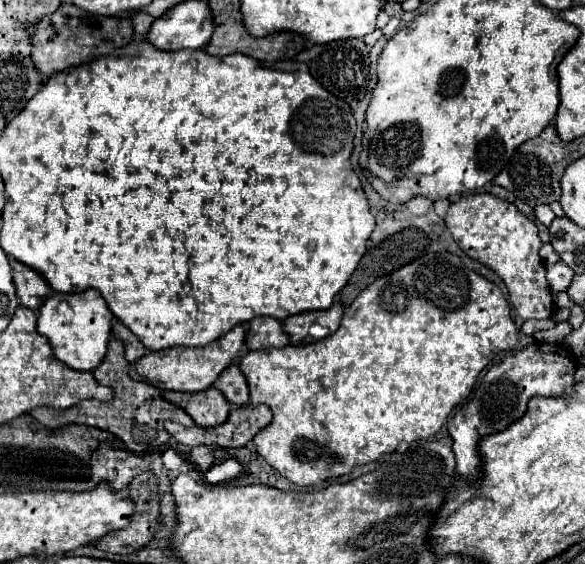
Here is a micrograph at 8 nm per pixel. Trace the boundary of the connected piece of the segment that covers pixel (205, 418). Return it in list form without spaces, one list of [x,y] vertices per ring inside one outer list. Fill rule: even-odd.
[[[209,387],[201,393],[163,391],[163,397],[169,403],[187,411],[199,427],[217,427],[227,419],[229,411],[231,411],[231,405],[221,395],[221,391],[217,391],[215,387]]]

